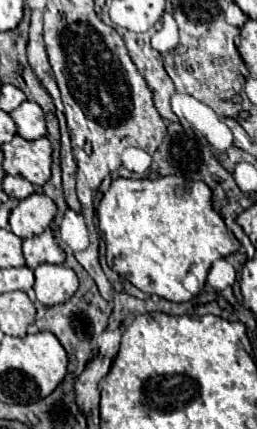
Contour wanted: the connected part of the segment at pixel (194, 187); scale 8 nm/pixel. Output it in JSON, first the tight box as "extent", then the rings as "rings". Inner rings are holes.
{"extent":[98,175,240,303],"rings":[[[174,175],[160,179],[114,179],[98,205],[98,227],[104,233],[108,265],[140,291],[164,297],[172,303],[192,299],[182,285],[188,273],[196,275],[200,287],[204,287],[212,263],[238,251],[240,245],[234,237],[230,237],[224,219],[212,207],[212,189],[204,181],[188,181]]]}

